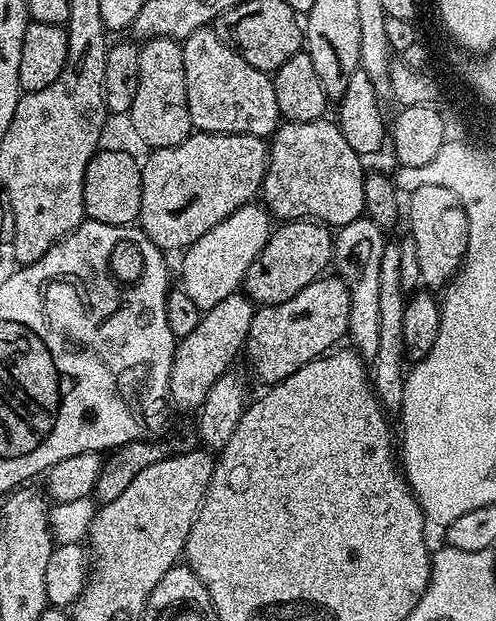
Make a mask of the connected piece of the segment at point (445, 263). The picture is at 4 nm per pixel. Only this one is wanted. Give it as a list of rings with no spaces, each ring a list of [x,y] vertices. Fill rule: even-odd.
[[[425,183],[414,188],[410,194],[411,199],[407,201],[407,219],[409,215],[409,233],[416,243],[421,280],[428,288],[439,289],[455,276],[465,257],[469,240],[466,211],[459,197],[446,186]]]

